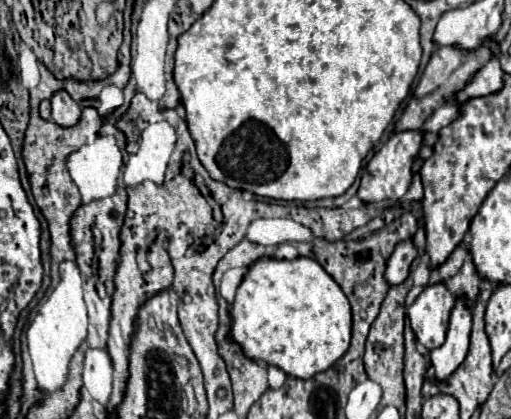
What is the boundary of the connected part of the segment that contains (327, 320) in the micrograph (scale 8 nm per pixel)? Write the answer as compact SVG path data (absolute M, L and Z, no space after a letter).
M302 256L296 260L260 258L254 262L236 292L230 316L232 340L242 346L246 356L258 362L266 362L268 366L276 366L288 376L302 380L328 370L338 358L346 354L352 338L352 308L342 288L316 260Z

